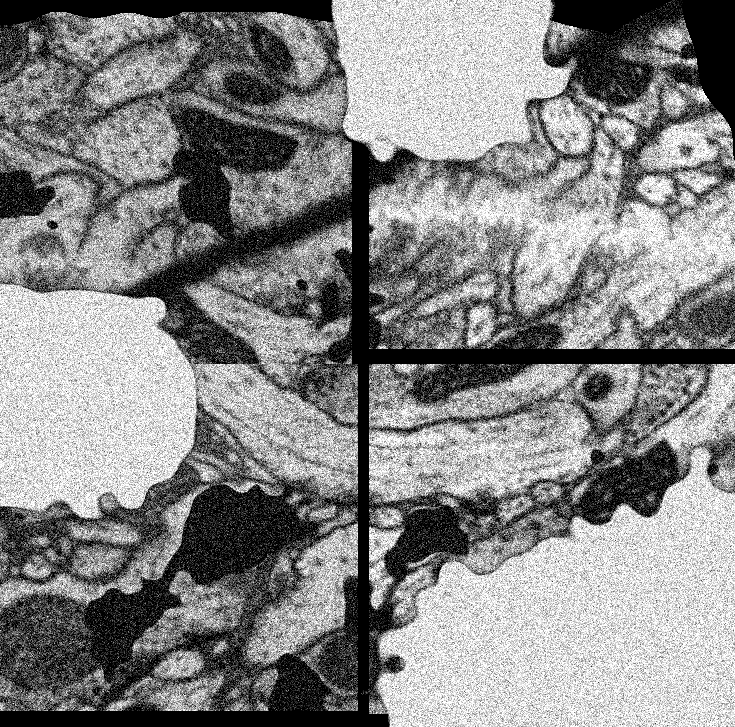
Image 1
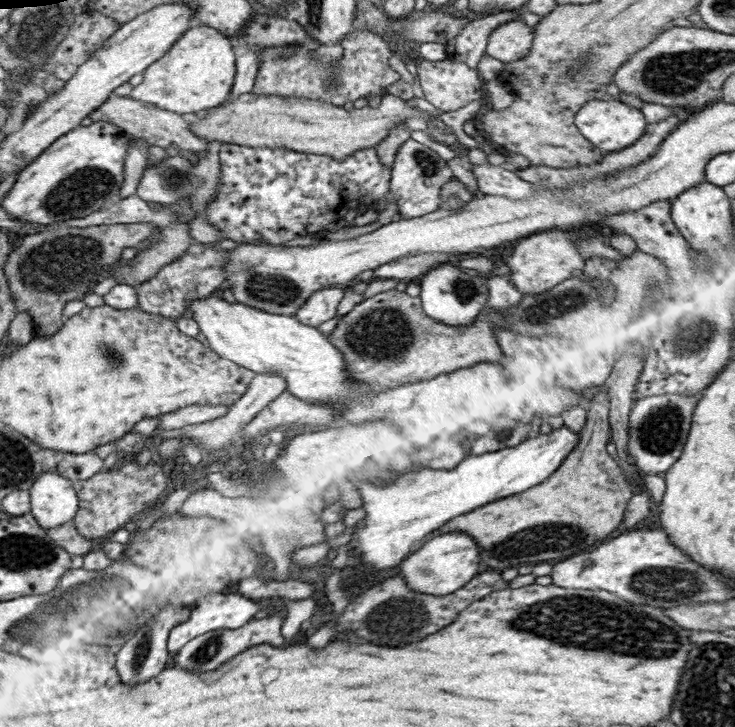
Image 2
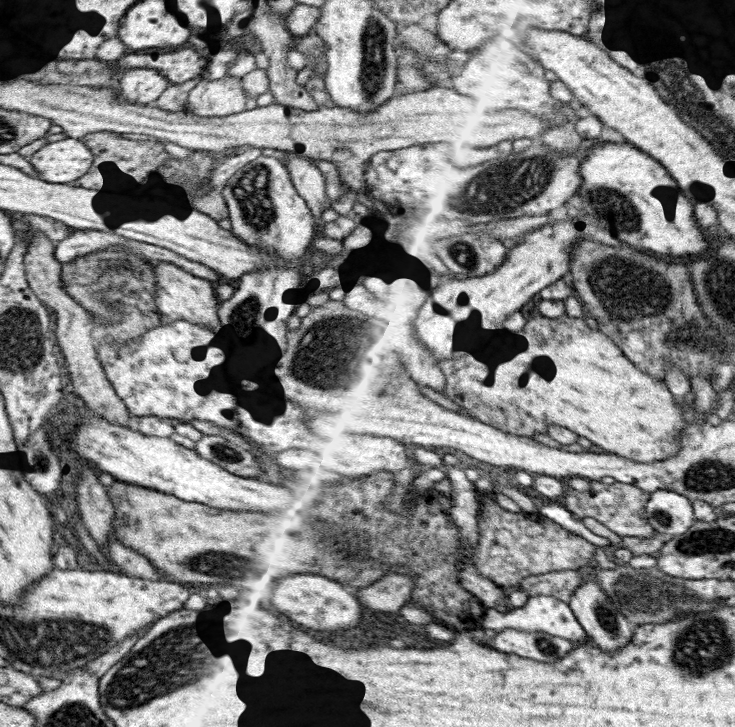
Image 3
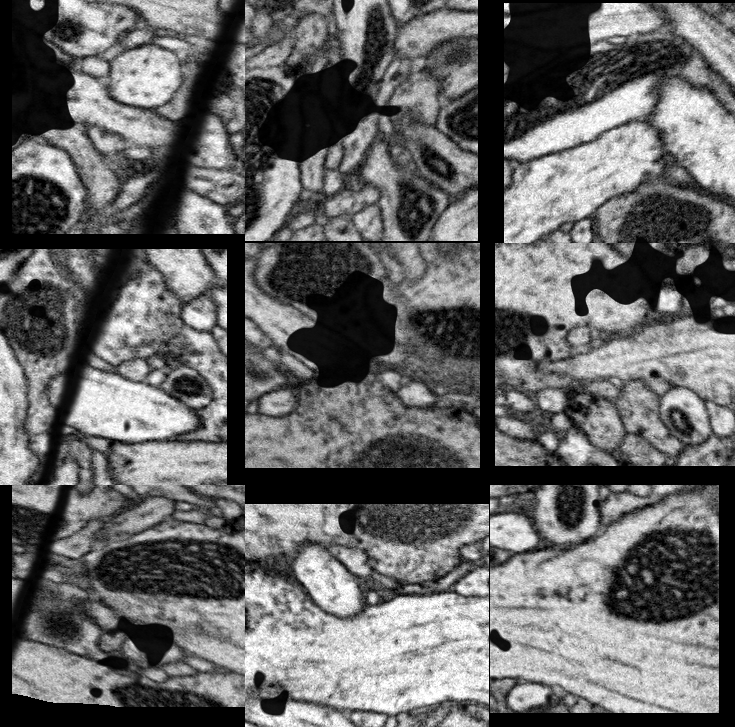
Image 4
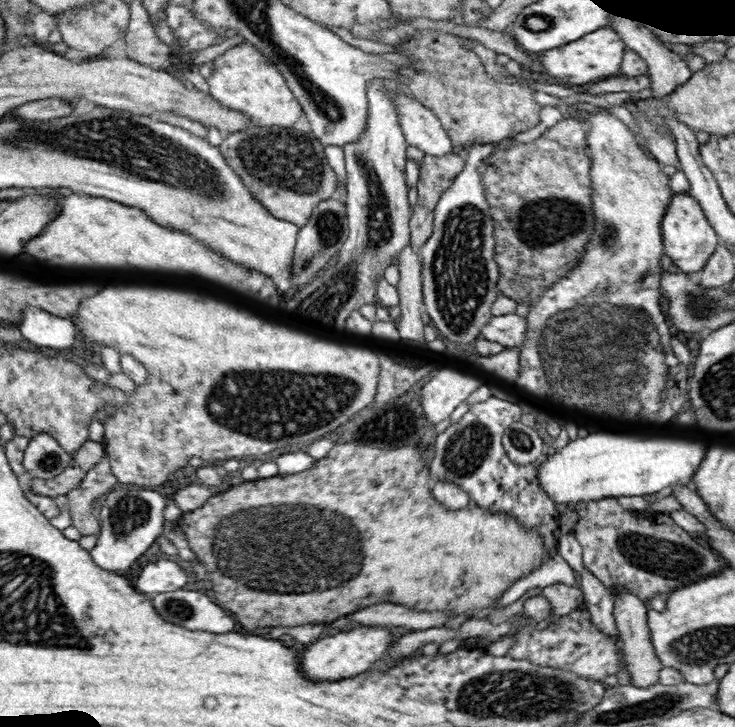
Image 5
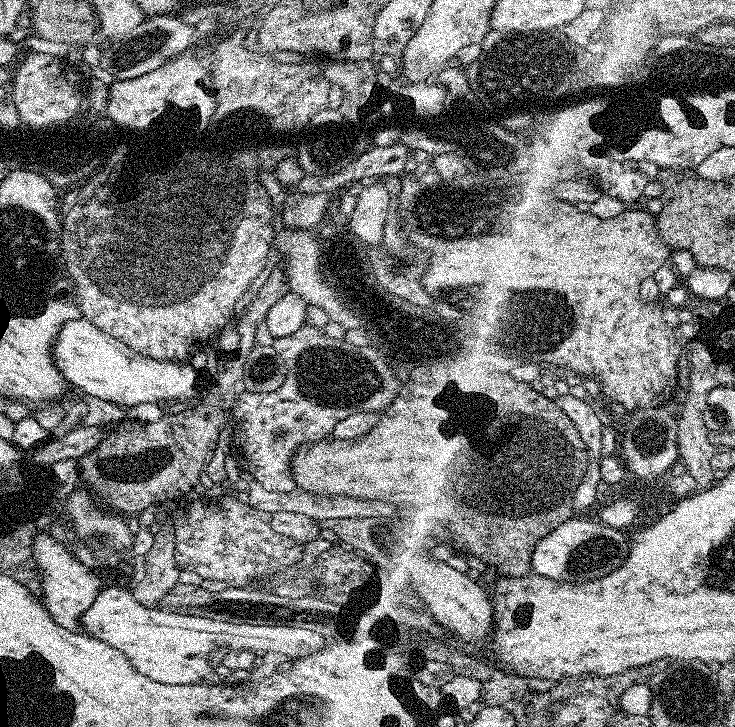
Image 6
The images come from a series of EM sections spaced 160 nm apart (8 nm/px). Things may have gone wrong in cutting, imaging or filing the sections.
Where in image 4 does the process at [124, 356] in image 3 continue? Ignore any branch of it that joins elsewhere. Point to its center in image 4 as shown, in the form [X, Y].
[150, 320]

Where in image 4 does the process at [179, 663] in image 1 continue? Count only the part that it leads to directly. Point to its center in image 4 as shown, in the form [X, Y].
[510, 531]

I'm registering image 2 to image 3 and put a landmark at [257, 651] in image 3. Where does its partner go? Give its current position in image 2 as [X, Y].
[483, 626]

